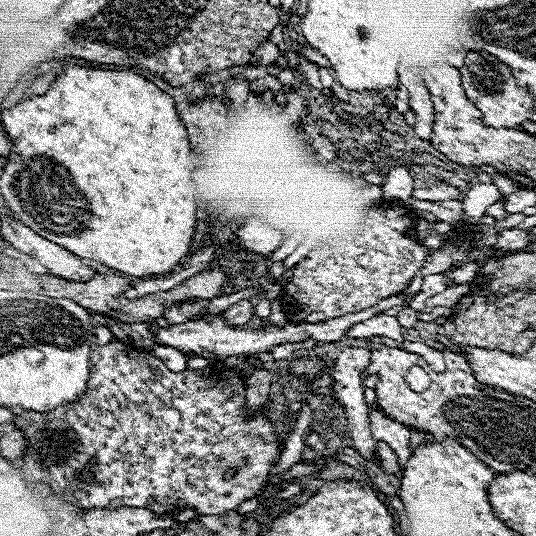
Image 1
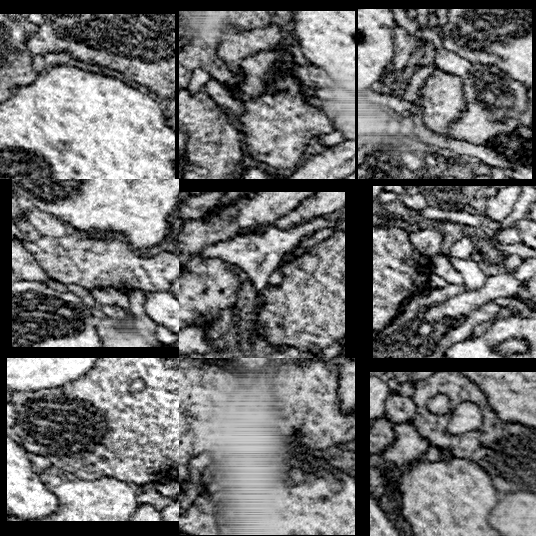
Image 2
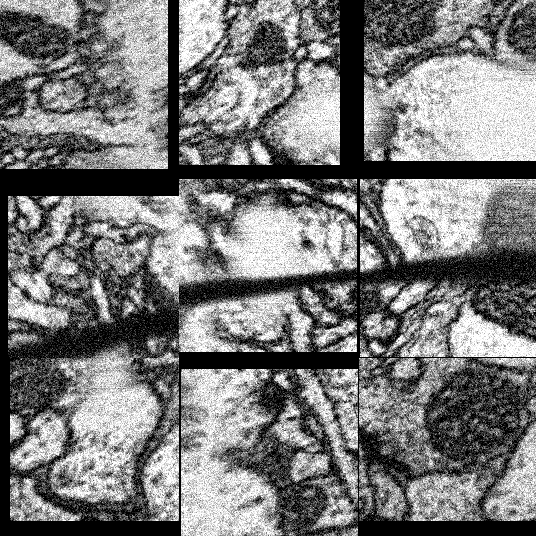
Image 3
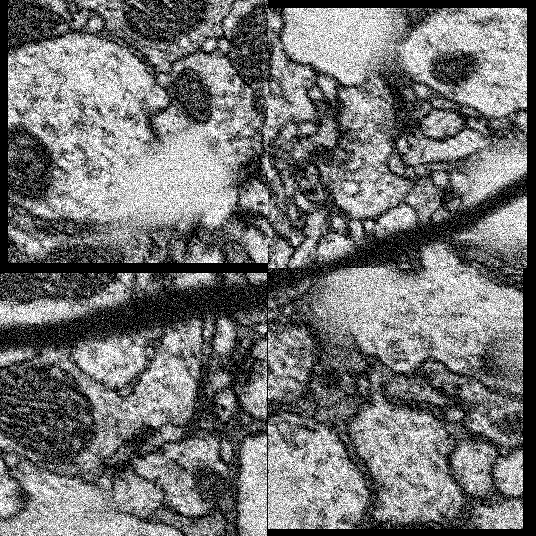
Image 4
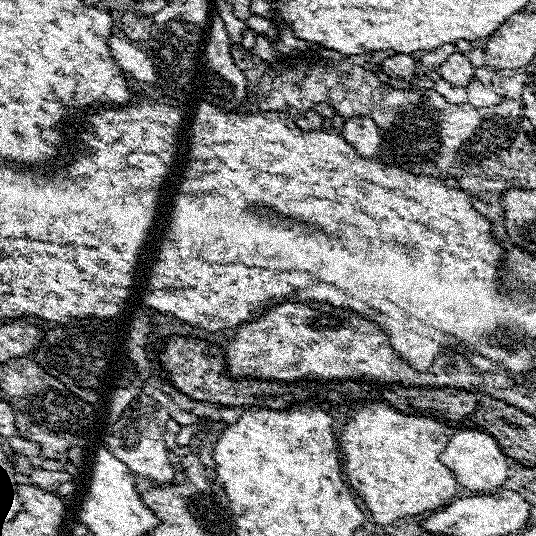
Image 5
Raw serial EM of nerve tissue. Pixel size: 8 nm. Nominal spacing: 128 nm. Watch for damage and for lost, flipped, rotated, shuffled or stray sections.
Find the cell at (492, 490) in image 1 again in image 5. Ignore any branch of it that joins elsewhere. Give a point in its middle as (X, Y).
(476, 458)

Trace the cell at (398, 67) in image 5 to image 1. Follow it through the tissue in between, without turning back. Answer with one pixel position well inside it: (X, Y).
(527, 159)

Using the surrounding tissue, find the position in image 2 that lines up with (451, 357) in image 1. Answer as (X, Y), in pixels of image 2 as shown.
(480, 383)

